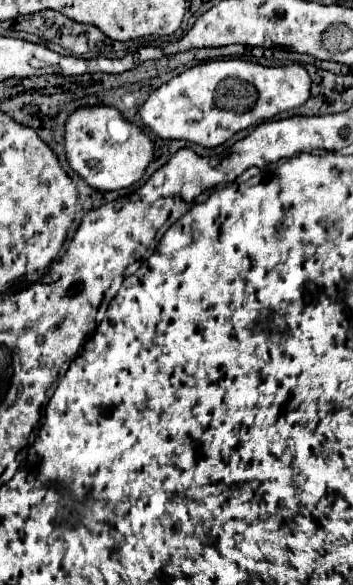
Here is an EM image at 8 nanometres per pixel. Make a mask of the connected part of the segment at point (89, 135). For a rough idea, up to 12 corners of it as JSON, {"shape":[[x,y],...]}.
{"shape":[[116,108],[64,124],[68,166],[94,190],[138,182],[154,144]]}

